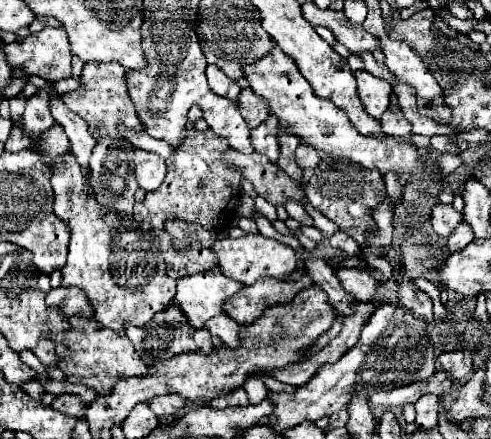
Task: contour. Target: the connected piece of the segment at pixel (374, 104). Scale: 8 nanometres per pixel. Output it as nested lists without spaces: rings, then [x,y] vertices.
[[[362,69],[356,71],[354,77],[358,81],[358,97],[360,97],[366,113],[379,120],[390,105],[390,93],[392,93],[390,83],[384,79],[378,79]]]

